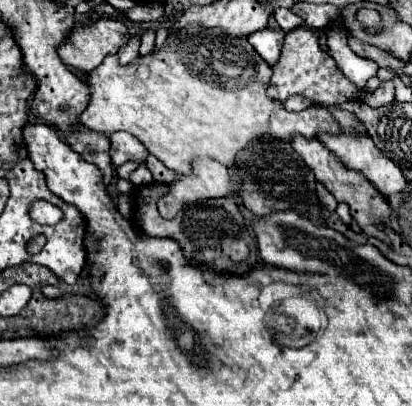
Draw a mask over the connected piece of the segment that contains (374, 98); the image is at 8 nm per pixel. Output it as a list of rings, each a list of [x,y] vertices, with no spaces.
[[[386,81],[386,83],[382,83],[376,91],[366,93],[366,95],[364,95],[364,101],[366,101],[370,107],[390,105],[390,103],[394,101],[394,87],[392,87],[392,81]]]

